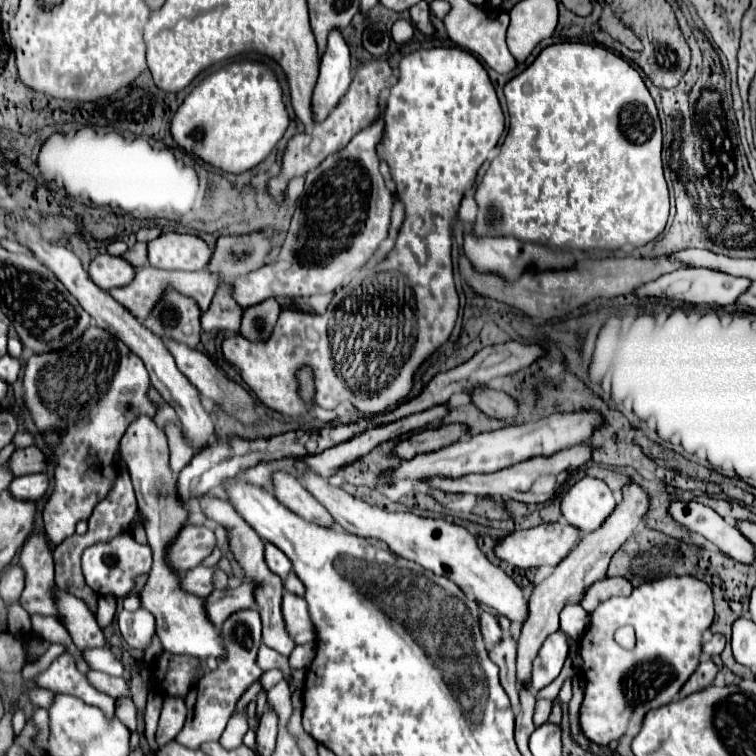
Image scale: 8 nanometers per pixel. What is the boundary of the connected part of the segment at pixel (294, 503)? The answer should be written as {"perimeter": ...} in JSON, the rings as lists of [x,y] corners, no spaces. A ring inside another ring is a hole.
{"perimeter":[[[275,473],[273,475],[273,493],[275,497],[293,513],[303,517],[305,521],[323,525],[323,527],[335,527],[335,521],[329,517],[329,513],[323,509],[319,501],[299,483],[297,477],[287,473]]]}

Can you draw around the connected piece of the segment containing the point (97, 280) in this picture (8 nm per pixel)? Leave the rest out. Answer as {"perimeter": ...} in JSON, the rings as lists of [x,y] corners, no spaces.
{"perimeter":[[[101,253],[91,261],[89,277],[93,277],[93,283],[97,287],[109,291],[113,287],[129,285],[135,277],[135,269],[123,257]]]}

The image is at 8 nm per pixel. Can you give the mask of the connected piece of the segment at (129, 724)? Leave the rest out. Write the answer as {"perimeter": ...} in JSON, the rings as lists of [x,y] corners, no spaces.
{"perimeter":[[[119,697],[117,699],[117,713],[115,715],[129,731],[137,729],[137,709],[135,709],[135,705],[129,697]]]}

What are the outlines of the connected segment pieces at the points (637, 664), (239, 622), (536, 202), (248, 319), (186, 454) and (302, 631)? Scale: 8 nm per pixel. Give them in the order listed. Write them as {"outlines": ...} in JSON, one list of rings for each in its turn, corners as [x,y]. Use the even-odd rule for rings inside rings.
{"outlines":[[[[689,575],[643,583],[627,597],[601,603],[589,615],[589,631],[579,649],[587,681],[581,705],[585,735],[597,745],[607,745],[621,739],[633,721],[641,723],[647,711],[671,703],[699,665],[701,637],[711,627],[713,615],[713,591],[705,581]],[[623,625],[635,627],[637,633],[637,645],[631,651],[621,649],[613,639],[613,633]]],[[[241,609],[241,613],[233,613],[233,617],[225,619],[225,623],[221,625],[221,641],[225,641],[225,661],[219,661],[217,669],[209,671],[185,699],[189,713],[175,741],[189,749],[197,749],[205,741],[219,741],[239,697],[261,675],[261,669],[255,661],[261,643],[261,617],[257,609]]],[[[563,41],[549,45],[541,55],[517,77],[505,85],[507,109],[509,109],[509,131],[501,145],[499,155],[491,161],[481,185],[475,191],[477,221],[473,227],[475,237],[501,237],[511,235],[519,241],[533,241],[547,247],[569,247],[569,249],[621,249],[623,245],[643,247],[653,241],[667,225],[669,217],[669,191],[663,177],[661,165],[661,125],[653,97],[649,95],[641,75],[611,49],[580,41]]],[[[265,299],[263,303],[257,303],[253,307],[247,307],[243,311],[241,331],[249,339],[267,339],[273,331],[273,325],[281,313],[281,307],[275,299]]],[[[167,427],[167,439],[169,439],[169,449],[171,449],[171,469],[173,473],[179,473],[191,461],[195,451],[185,441],[179,427]]],[[[283,593],[281,609],[283,609],[285,629],[297,645],[303,645],[303,643],[309,643],[315,639],[315,627],[309,619],[307,603],[303,597],[293,595],[293,593]]]]}

